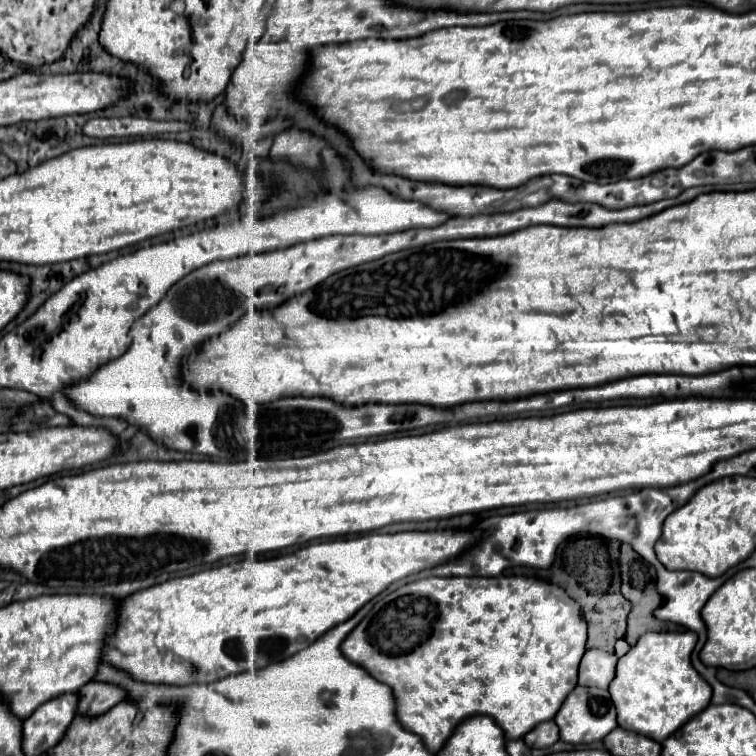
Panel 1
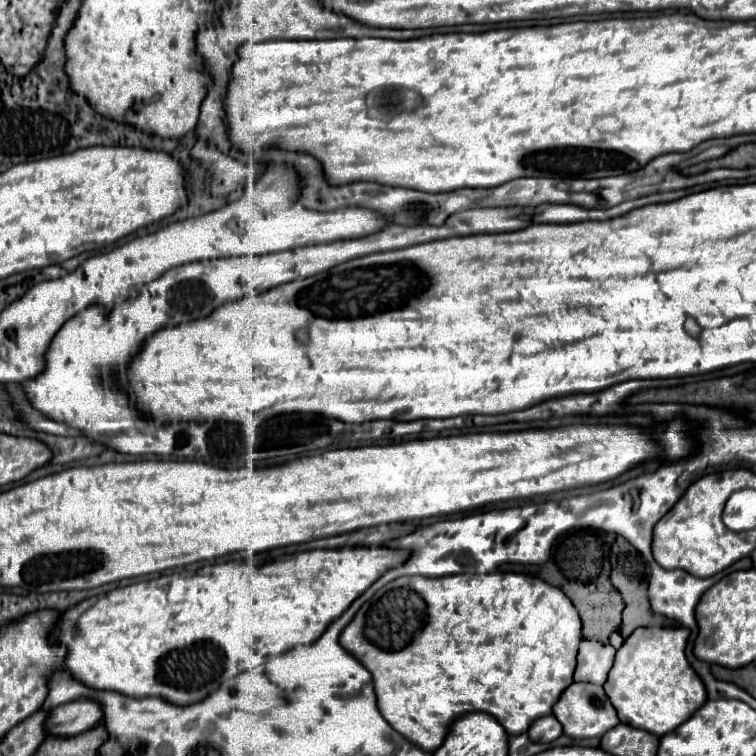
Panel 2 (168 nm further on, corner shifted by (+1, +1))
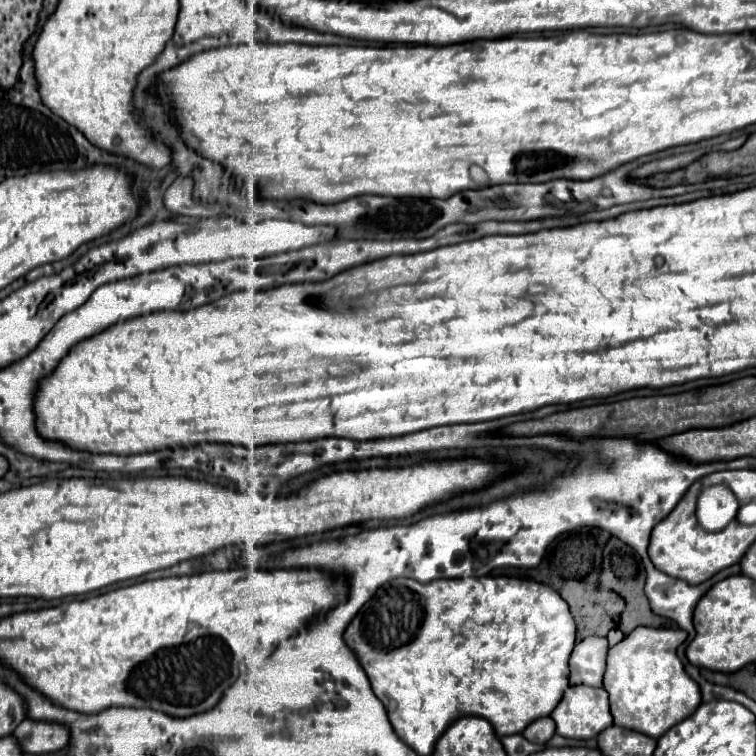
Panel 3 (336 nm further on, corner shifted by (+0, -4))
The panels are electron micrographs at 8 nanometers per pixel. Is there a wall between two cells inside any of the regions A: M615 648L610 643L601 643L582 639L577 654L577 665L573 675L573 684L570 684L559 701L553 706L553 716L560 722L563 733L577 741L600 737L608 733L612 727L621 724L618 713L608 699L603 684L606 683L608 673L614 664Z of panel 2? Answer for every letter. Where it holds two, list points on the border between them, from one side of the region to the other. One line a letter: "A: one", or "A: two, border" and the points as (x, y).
A: two, border (573, 682), (586, 681), (602, 686)

